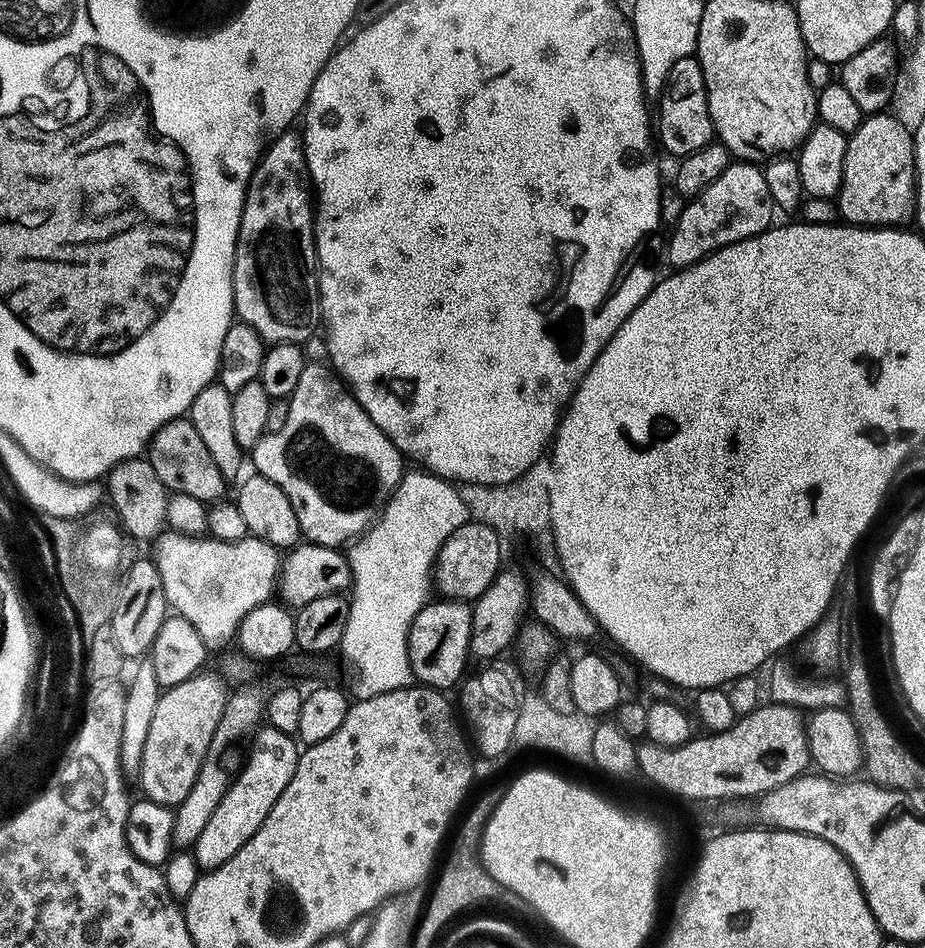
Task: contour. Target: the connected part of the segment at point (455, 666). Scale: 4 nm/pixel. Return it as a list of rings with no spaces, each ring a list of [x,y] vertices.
[[[436,598],[418,610],[408,631],[408,653],[413,677],[423,687],[449,690],[461,683],[464,667],[470,664],[471,621],[472,604],[462,600]]]

